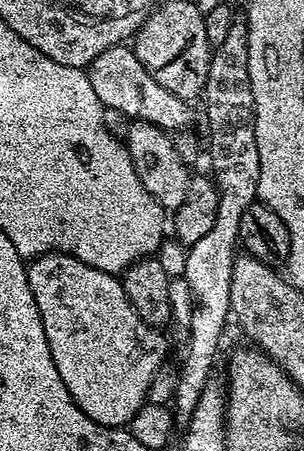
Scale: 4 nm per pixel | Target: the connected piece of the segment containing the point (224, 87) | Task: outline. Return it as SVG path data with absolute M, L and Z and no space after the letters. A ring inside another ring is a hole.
M244 20L233 21L230 32L226 32L222 44L212 52L206 84L202 91L204 114L208 117L208 138L206 134L206 158L212 161L211 177L218 192L218 212L214 216L214 228L202 236L193 246L187 247L186 272L183 285L188 285L196 307L188 322L188 355L178 366L180 379L174 399L174 417L177 427L187 428L194 408L202 398L202 392L209 385L208 378L216 353L220 350L220 337L224 325L230 322L230 272L238 253L238 239L242 212L257 201L258 148L254 132L254 92L250 84L250 56L248 55L248 24Z

